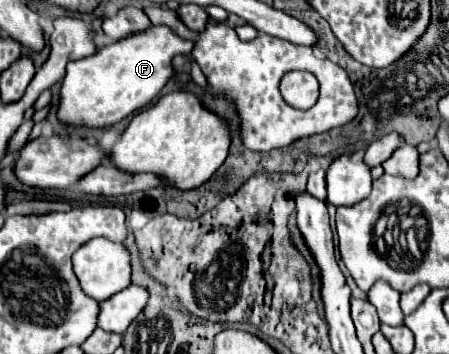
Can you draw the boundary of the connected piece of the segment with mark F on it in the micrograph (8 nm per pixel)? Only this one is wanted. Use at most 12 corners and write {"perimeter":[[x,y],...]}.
{"perimeter":[[166,26],[70,62],[62,126],[110,128],[150,104],[192,40]]}

